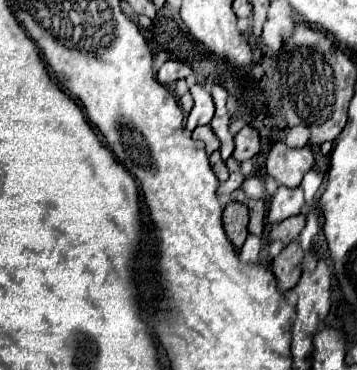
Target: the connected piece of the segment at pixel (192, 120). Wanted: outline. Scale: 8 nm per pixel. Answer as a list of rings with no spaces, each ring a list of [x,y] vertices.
[[[193,84],[191,86],[191,94],[193,94],[193,100],[195,100],[195,106],[193,110],[189,112],[187,116],[187,124],[185,128],[189,132],[193,132],[197,126],[201,124],[209,124],[213,114],[215,114],[215,104],[213,104],[213,98],[209,94],[209,90],[203,86],[203,84]]]

